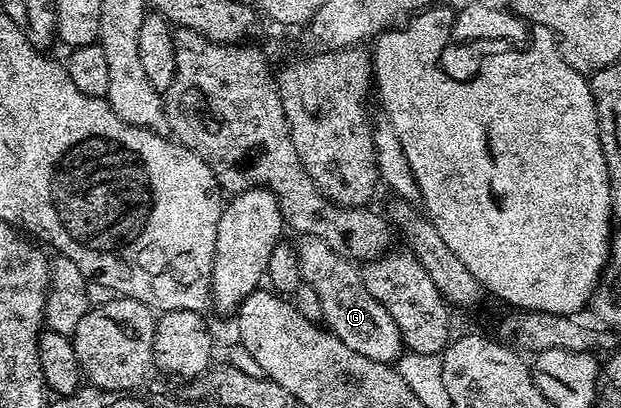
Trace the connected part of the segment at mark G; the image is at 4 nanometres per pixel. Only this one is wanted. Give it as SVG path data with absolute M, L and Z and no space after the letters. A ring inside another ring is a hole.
M301 237L298 242L296 242L295 248L299 259L301 280L311 287L311 291L315 291L315 295L319 295L320 320L323 322L324 328L328 329L330 333L334 333L344 345L351 347L351 351L355 351L367 359L378 361L384 365L396 362L396 357L403 353L399 327L391 319L387 309L365 290L365 285L361 281L354 262L347 257L339 256L335 251L331 251L331 247L327 247L327 243L323 243L323 239Z

